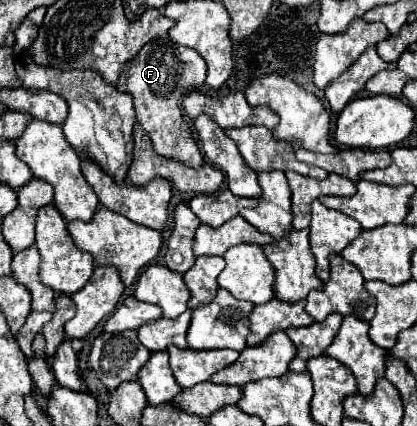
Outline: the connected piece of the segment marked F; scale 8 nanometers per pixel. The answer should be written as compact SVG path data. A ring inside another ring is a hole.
M156 39L156 41L150 41L146 43L138 57L124 69L126 73L120 75L118 83L116 83L116 89L122 91L122 93L130 93L134 97L134 109L136 109L136 121L142 125L142 129L146 131L146 135L150 137L152 141L152 147L158 155L162 157L168 157L168 159L174 159L174 161L180 161L188 167L202 167L204 165L204 159L198 151L198 145L196 141L192 139L192 133L190 133L190 127L188 123L184 121L184 113L182 113L182 101L184 97L192 91L192 89L198 89L204 79L206 79L206 61L194 51L194 49L188 49L188 47L182 47L182 45L176 45L172 43L170 39Z

